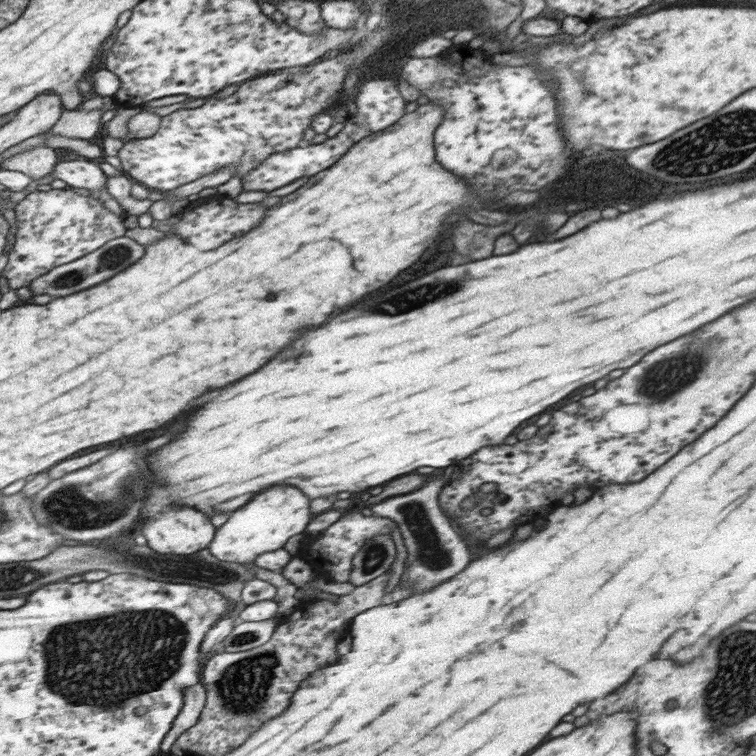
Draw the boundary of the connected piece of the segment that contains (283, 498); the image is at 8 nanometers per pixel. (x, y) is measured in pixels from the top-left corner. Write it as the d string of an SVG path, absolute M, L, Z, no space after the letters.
M277 486L265 494L261 492L249 504L236 510L223 527L216 529L216 537L209 550L219 560L251 564L259 558L259 554L279 550L289 542L289 538L303 534L313 519L309 506L311 500L293 486Z

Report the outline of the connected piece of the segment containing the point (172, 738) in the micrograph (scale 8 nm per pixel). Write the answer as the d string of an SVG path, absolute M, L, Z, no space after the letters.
M203 684L185 689L184 708L181 710L180 716L176 718L172 730L165 737L162 745L164 754L171 752L173 745L183 733L187 733L189 729L197 725L205 706L207 706L207 690Z

